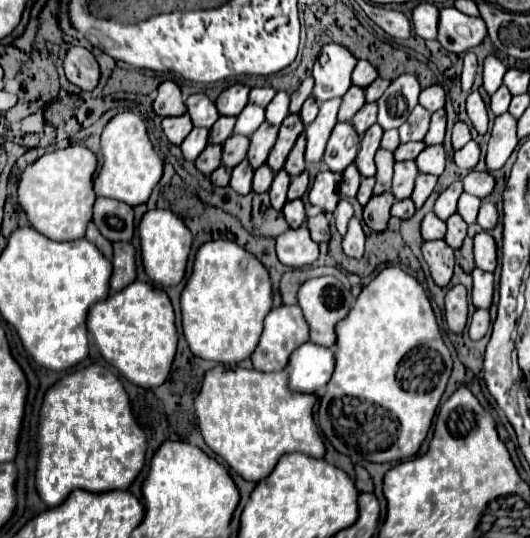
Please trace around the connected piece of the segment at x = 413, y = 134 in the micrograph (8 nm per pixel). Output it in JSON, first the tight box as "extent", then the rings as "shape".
{"extent":[399,106,431,142],"shape":[[[415,106],[413,112],[409,114],[407,122],[399,126],[399,138],[401,142],[411,142],[411,140],[423,140],[429,128],[429,118],[431,112],[427,112],[423,106]]]}

